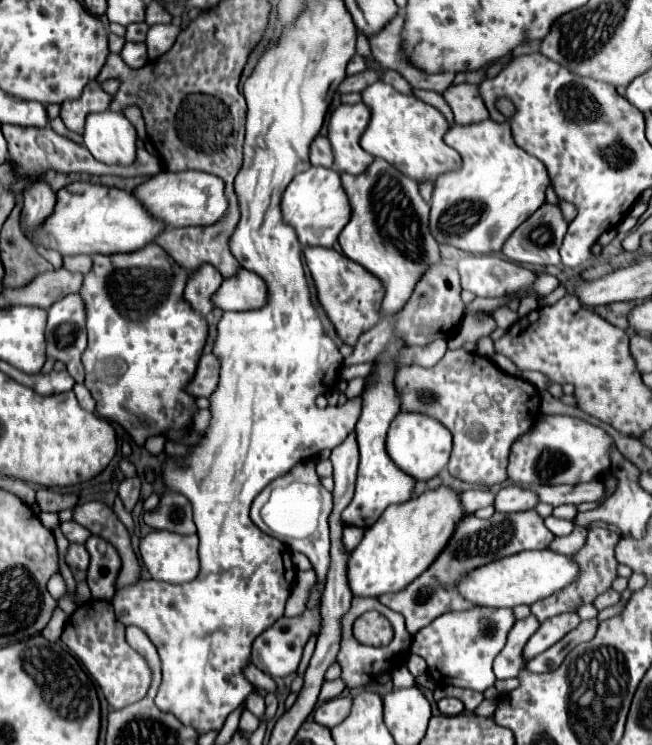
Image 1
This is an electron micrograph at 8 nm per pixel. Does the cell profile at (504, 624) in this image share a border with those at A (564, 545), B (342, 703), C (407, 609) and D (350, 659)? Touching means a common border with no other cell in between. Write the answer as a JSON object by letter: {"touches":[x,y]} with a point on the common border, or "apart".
{"A":"apart","B":"apart","C":{"touches":[441,615]},"D":{"touches":[411,644]}}

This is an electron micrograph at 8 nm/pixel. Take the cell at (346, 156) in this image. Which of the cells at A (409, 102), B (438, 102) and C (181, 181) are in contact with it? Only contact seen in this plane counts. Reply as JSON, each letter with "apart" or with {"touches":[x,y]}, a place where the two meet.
{"A":{"touches":[364,129]},"B":"apart","C":"apart"}

